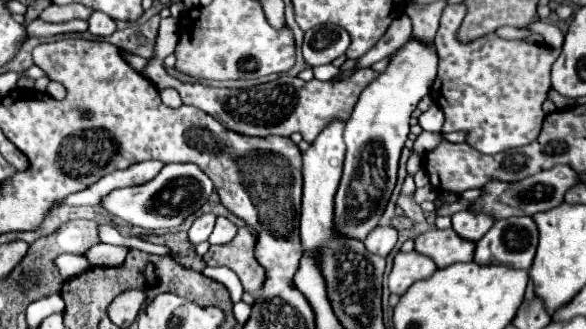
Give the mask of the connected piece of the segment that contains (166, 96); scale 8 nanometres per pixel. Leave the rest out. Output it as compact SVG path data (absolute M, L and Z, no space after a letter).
M164 89L164 91L160 91L160 97L162 97L162 101L164 101L164 105L168 105L168 107L180 107L182 105L182 99L180 99L180 93L176 91L176 89Z

